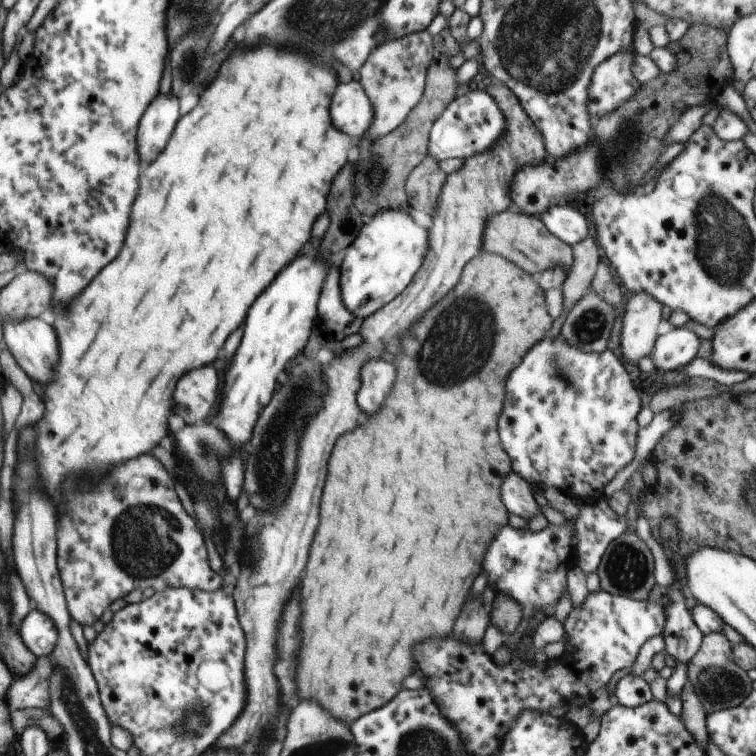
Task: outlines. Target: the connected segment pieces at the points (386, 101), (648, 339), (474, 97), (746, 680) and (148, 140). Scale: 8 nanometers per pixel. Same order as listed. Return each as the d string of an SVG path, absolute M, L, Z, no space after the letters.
M426 30L409 34L401 39L392 39L376 47L359 68L359 83L373 104L375 117L364 137L377 139L392 132L406 120L410 111L420 102L425 91L429 66L437 57L432 45L433 36Z
M644 291L629 298L620 334L621 350L628 363L638 366L641 358L650 356L662 320L662 307L661 302Z
M473 88L465 96L456 97L430 129L428 155L433 159L465 159L487 151L503 135L506 119L497 102L486 92Z
M715 632L703 635L698 652L688 664L687 680L694 686L700 702L705 706L706 714L718 709L737 707L750 694L753 680L748 677L747 671L740 668L733 659L733 644L728 641L724 632Z
M160 94L154 104L150 104L138 128L138 156L144 162L154 162L158 154L166 148L170 134L180 118L178 100L174 95Z

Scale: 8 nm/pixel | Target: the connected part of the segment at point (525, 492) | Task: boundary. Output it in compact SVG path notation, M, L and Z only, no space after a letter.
M514 470L509 474L502 484L502 502L512 514L518 514L529 522L536 514L541 513L539 505L534 499L530 484Z

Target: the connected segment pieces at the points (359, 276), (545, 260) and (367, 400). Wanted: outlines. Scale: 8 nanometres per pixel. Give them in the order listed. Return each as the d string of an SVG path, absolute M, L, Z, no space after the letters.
M403 208L384 209L371 217L363 217L363 225L354 242L339 257L339 283L346 308L360 319L373 315L379 308L394 300L409 284L424 262L429 251L429 232L419 226Z
M516 206L487 218L481 248L511 260L531 275L554 267L562 267L568 274L573 263L573 247L555 237L538 217L524 215Z
M370 360L362 366L362 386L358 390L358 406L366 414L374 414L386 400L396 378L394 364L386 360Z

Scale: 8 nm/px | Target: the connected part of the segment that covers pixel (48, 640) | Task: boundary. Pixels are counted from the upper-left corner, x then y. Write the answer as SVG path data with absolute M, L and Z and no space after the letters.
M32 610L30 616L20 624L22 638L38 656L48 656L57 646L58 631L56 622L49 616L44 616L38 610Z

